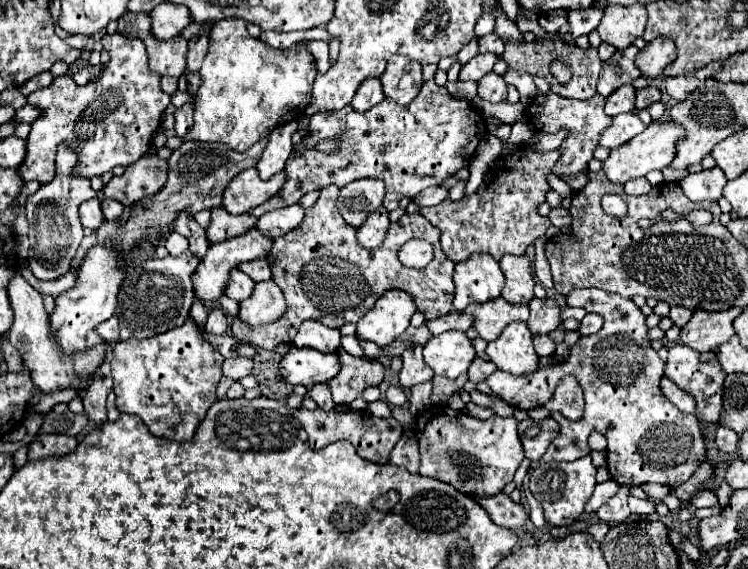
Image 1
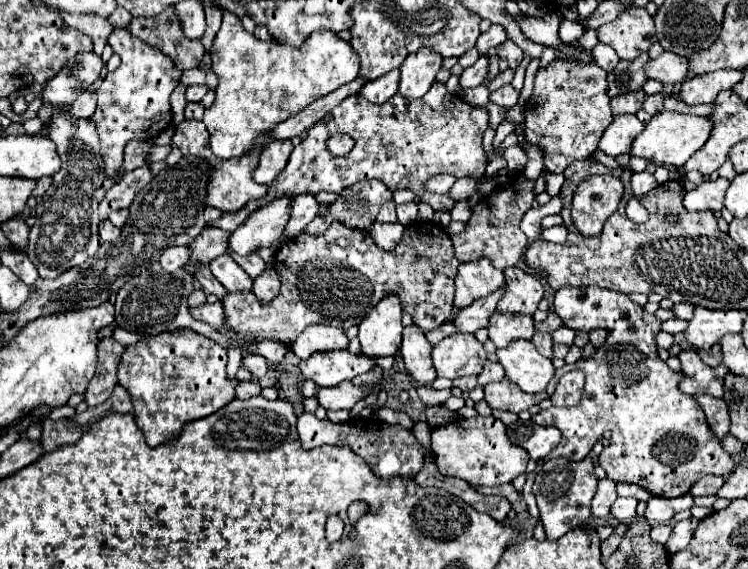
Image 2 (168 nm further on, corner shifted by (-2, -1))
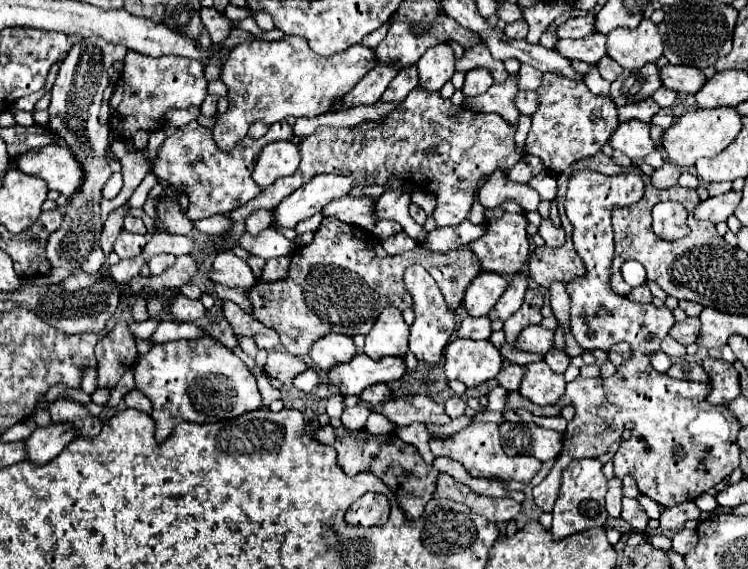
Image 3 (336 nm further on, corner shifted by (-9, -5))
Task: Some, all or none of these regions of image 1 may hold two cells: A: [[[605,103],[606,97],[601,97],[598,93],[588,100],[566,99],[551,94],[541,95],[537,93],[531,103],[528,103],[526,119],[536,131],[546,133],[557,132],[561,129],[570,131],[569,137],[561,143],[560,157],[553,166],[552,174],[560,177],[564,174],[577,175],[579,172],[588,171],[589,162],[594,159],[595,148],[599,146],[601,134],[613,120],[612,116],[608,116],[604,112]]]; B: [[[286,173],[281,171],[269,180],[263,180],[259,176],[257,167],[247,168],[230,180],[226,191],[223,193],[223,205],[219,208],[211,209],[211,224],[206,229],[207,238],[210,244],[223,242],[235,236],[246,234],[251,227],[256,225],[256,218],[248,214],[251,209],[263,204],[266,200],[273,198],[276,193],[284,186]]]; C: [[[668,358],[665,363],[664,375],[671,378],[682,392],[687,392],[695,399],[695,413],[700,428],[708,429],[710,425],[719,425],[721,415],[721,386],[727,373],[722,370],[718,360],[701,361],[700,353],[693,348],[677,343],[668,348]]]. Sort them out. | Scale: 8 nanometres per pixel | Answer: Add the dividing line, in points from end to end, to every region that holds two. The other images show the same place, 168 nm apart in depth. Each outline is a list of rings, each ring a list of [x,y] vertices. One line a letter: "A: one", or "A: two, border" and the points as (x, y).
A: one
B: two, border (222, 207), (230, 213), (247, 213)
C: one

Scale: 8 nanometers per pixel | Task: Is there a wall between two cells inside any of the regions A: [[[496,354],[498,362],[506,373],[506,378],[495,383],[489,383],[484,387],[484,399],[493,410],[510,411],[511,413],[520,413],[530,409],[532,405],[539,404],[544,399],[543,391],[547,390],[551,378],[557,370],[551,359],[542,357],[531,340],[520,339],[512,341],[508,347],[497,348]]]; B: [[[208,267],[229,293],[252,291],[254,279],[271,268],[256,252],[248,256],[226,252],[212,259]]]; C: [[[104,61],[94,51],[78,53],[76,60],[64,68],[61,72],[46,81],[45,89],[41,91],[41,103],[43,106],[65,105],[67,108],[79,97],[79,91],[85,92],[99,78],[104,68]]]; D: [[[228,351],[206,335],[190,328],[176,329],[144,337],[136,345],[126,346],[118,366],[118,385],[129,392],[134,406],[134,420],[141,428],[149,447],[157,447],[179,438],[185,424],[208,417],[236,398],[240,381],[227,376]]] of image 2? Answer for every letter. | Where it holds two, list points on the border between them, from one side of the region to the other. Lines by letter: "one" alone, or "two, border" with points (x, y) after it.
A: two, border (506, 378), (509, 378), (525, 392), (542, 392)
B: two, border (233, 255), (232, 258), (253, 280)
C: one
D: one

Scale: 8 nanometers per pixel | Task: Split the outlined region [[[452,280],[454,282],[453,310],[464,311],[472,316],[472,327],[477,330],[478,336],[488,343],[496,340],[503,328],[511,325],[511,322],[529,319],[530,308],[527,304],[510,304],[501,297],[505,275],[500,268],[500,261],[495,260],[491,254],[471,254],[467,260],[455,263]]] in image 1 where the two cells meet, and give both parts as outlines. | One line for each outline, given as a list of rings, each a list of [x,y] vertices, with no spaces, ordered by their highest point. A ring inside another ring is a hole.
[[[471,254],[467,260],[455,263],[453,310],[464,311],[470,304],[483,304],[501,295],[505,275],[500,261],[491,254]]]
[[[501,295],[483,304],[470,304],[464,312],[472,316],[472,327],[477,330],[483,340],[488,343],[499,337],[503,328],[511,322],[529,319],[530,308],[527,304],[507,303]]]

